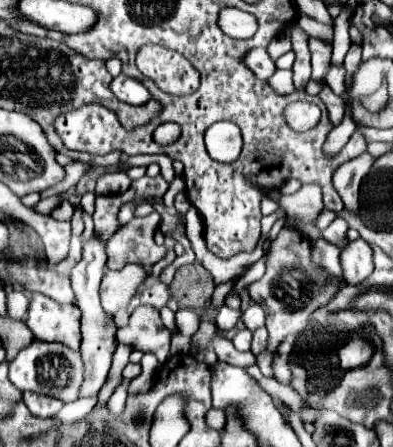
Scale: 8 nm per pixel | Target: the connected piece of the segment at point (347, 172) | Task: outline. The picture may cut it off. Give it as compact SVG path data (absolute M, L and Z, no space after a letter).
M365 151L363 155L347 161L345 165L341 165L335 171L333 185L335 185L337 193L341 195L345 207L357 211L357 205L359 205L359 183L369 173L373 163L375 163L375 157L369 151Z

